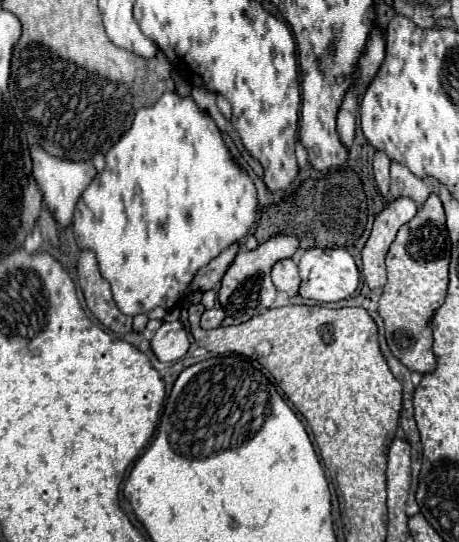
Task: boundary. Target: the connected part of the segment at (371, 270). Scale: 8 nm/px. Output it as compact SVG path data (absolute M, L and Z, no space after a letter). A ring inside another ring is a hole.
M396 198L374 220L372 234L362 250L362 276L370 288L382 288L386 284L386 252L396 238L402 224L416 216L416 202L410 198Z

